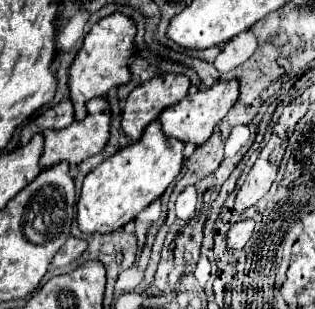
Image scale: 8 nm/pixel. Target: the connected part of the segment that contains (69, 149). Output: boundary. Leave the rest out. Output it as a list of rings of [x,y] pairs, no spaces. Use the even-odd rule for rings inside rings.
[[[95,97],[87,103],[87,117],[83,121],[75,121],[71,123],[69,127],[65,129],[49,129],[49,131],[43,131],[43,137],[45,137],[45,151],[41,155],[41,161],[39,161],[39,167],[41,169],[49,169],[61,161],[67,161],[69,165],[79,165],[83,159],[91,157],[91,155],[97,155],[103,151],[107,139],[109,139],[109,121],[111,121],[111,111],[109,111],[109,105],[103,97]]]

